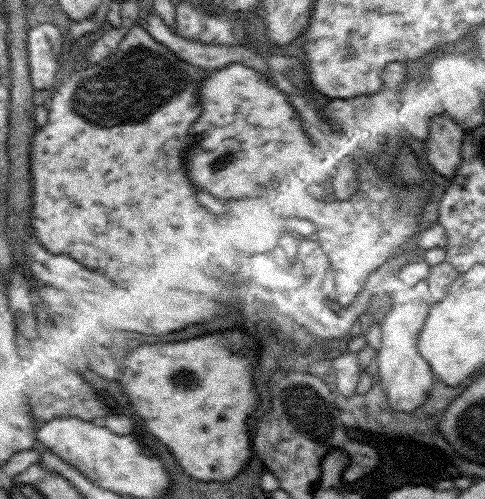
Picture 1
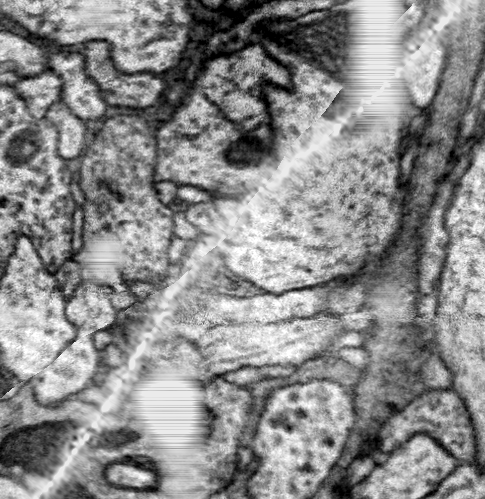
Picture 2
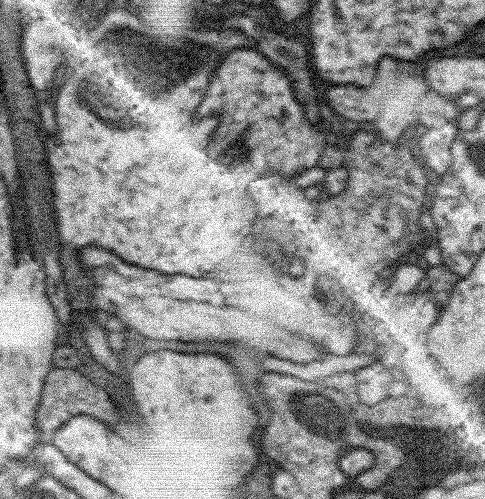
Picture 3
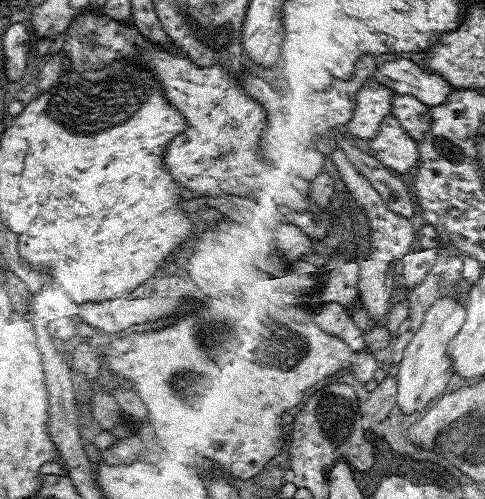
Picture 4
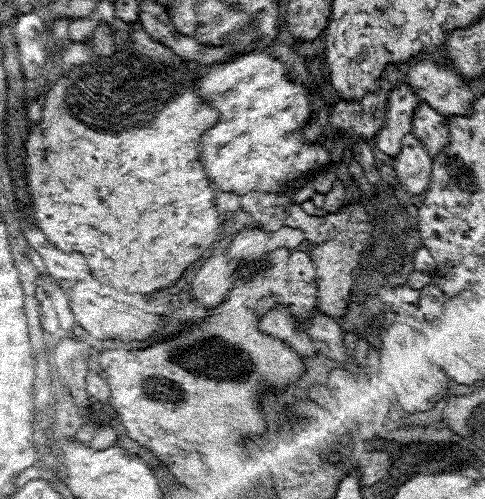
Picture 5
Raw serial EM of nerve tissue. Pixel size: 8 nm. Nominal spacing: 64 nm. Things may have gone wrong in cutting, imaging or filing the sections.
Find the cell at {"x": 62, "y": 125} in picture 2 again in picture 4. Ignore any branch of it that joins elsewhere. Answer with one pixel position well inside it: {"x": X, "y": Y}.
{"x": 397, "y": 152}

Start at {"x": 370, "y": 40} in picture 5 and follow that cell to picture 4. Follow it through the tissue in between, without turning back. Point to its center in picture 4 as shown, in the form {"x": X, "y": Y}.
{"x": 377, "y": 2}

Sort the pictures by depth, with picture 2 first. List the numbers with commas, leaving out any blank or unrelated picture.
2, 3, 1, 5, 4

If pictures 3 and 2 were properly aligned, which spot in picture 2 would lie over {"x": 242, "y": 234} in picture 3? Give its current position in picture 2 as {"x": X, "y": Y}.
{"x": 229, "y": 254}

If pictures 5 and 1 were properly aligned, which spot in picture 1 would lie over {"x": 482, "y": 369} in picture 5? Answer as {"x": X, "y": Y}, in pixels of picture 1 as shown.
{"x": 465, "y": 364}

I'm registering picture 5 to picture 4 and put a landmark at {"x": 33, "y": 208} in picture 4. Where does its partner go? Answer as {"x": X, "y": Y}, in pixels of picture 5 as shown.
{"x": 64, "y": 208}

